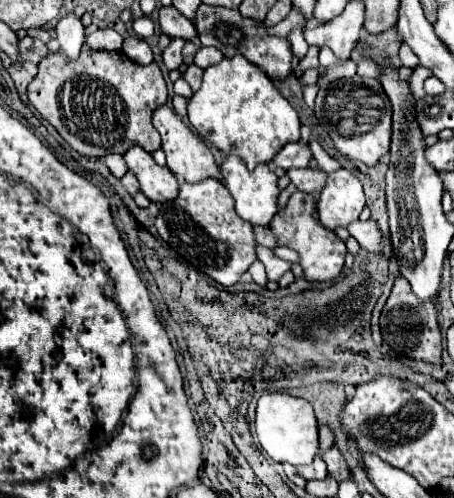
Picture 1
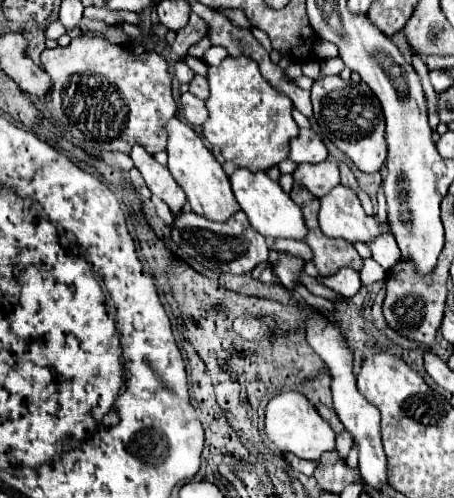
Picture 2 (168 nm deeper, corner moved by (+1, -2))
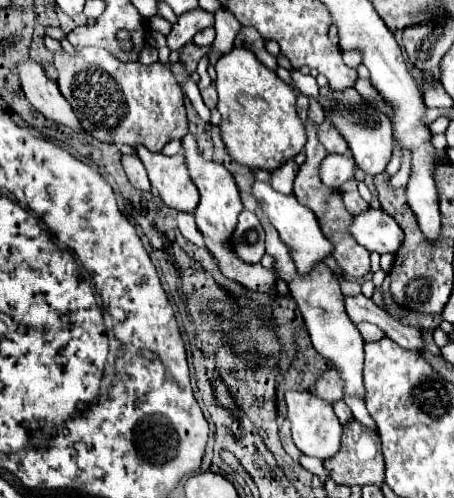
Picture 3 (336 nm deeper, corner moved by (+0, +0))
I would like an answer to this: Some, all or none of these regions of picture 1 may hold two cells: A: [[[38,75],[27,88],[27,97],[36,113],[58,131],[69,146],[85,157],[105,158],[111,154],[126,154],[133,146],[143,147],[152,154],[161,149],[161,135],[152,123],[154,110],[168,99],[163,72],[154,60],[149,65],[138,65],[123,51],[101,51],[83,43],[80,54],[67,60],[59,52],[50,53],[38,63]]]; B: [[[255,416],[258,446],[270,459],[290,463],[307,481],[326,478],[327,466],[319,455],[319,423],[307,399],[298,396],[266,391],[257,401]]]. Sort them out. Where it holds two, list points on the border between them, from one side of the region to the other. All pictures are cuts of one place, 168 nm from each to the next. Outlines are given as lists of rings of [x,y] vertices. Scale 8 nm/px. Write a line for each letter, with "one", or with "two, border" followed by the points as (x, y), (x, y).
A: one
B: two, border (318, 454), (308, 464), (301, 464), (296, 467)

